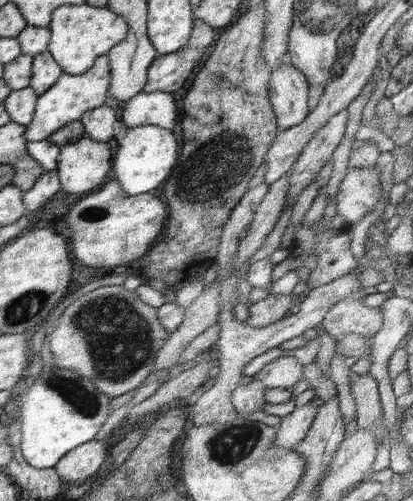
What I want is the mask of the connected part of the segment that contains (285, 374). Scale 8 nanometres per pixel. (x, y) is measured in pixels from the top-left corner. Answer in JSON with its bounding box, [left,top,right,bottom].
[254,356,303,388]

